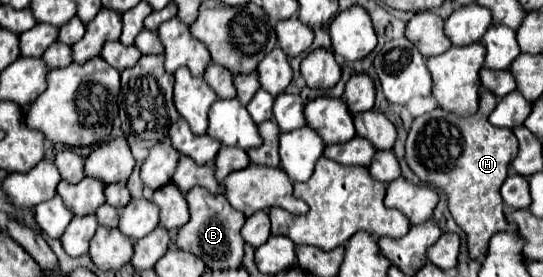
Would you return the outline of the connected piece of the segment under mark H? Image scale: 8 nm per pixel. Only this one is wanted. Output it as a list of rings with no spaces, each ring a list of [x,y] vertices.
[[[480,92],[480,108],[472,116],[458,116],[442,108],[434,108],[412,122],[406,140],[406,162],[422,182],[442,188],[448,194],[450,214],[468,238],[468,252],[474,260],[484,260],[488,242],[496,232],[516,232],[516,224],[504,218],[504,200],[500,186],[508,176],[508,168],[518,154],[518,140],[512,130],[496,128],[488,122],[498,98],[492,92]]]

